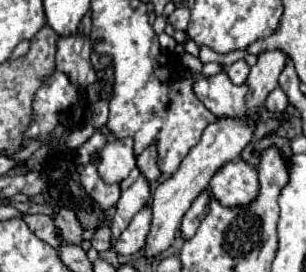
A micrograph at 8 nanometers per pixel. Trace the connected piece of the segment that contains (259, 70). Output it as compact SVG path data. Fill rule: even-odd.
M268 51L258 55L258 63L250 69L246 79L248 95L244 103L248 103L248 111L256 111L256 107L264 105L264 99L278 87L278 75L284 69L286 55L282 51Z

